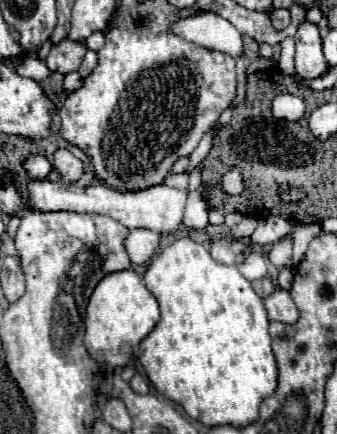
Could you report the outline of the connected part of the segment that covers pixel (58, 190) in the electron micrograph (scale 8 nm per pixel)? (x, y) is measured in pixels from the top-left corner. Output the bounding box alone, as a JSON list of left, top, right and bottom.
[28,181,188,233]

